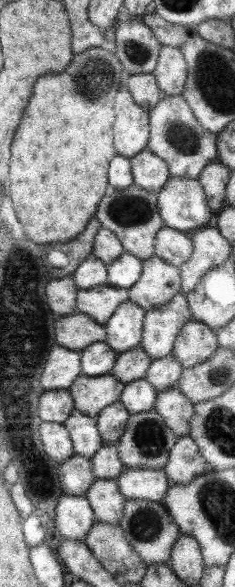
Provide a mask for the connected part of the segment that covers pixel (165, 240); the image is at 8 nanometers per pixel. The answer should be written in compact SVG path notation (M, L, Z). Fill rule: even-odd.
M161 228L157 232L156 255L163 261L177 265L179 268L192 258L192 242L188 235L173 228Z

